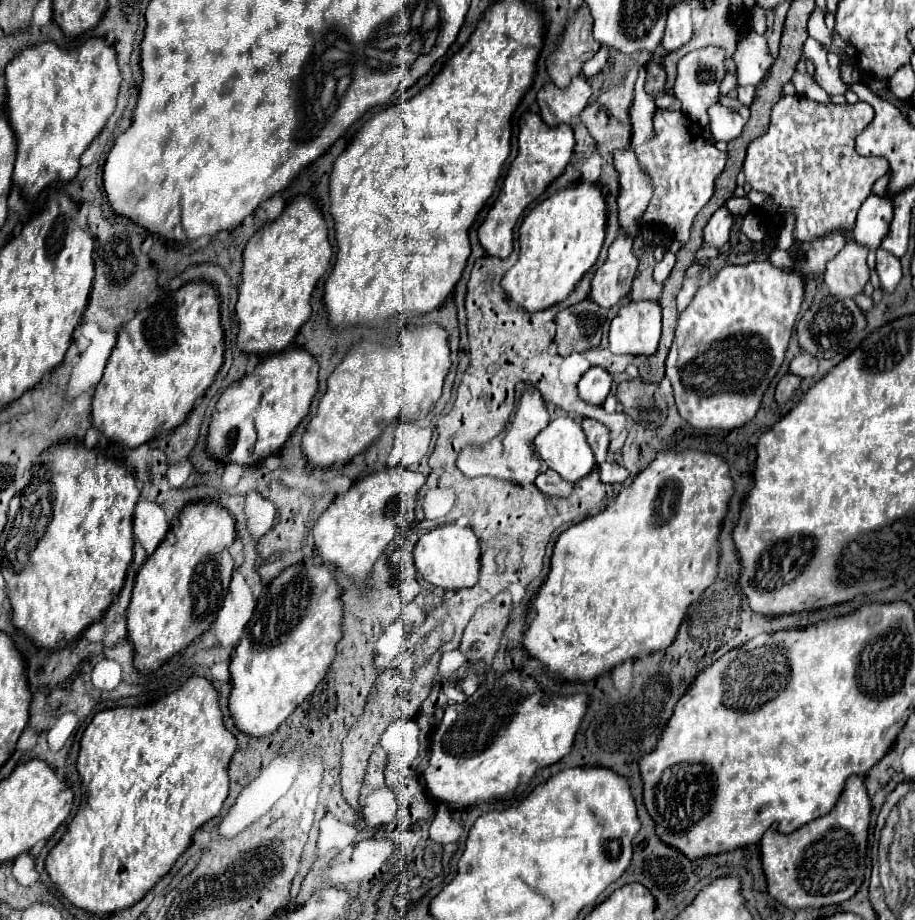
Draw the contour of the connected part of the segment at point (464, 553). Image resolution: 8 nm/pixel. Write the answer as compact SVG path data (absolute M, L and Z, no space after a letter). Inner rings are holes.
M455 523L437 527L433 531L427 531L419 537L415 545L415 567L429 583L443 587L443 589L461 589L461 587L473 587L479 579L479 537L471 527L459 527Z

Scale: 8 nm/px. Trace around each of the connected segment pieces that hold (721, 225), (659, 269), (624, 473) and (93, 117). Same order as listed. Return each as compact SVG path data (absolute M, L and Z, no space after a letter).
M719 207L709 223L705 225L705 245L713 245L713 247L721 247L723 243L729 241L729 231L731 231L731 223L733 223L733 215L727 211L727 207Z
M667 251L667 253L665 253L665 257L663 257L663 261L659 261L659 263L655 265L653 279L655 279L657 283L663 283L663 281L669 277L669 273L671 273L673 265L675 265L675 255L673 255L671 251Z
M613 461L601 463L599 465L599 473L601 473L603 483L623 483L629 477L629 471L623 465L613 463Z
M101 37L85 41L77 49L61 49L47 41L37 47L23 49L5 69L7 87L7 119L17 137L17 161L13 169L13 185L17 185L25 197L37 199L39 193L55 181L71 181L79 171L79 157L91 145L91 141L105 127L107 119L115 111L117 93L121 85L121 71L117 67L115 49Z

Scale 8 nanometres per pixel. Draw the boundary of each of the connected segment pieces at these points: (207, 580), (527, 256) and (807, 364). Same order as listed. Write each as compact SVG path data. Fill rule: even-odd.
M193 503L181 511L179 525L171 527L163 543L157 547L153 555L147 557L145 565L137 573L133 599L127 609L127 631L129 641L135 653L135 667L141 673L151 673L167 663L171 657L189 647L195 639L199 639L211 623L217 619L217 613L223 605L223 599L229 591L231 573L235 567L233 557L229 555L229 547L235 541L235 519L229 515L225 507L219 503Z
M575 183L537 205L519 227L519 261L505 273L501 287L521 309L533 313L567 299L579 279L595 265L605 239L607 203L593 183Z
M801 351L791 361L791 373L799 375L799 377L811 377L811 375L815 375L817 373L817 357L807 353L807 351Z

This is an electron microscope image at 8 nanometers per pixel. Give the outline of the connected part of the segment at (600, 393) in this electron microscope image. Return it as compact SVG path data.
M593 365L579 381L579 395L591 405L601 405L611 389L611 375L601 365Z

